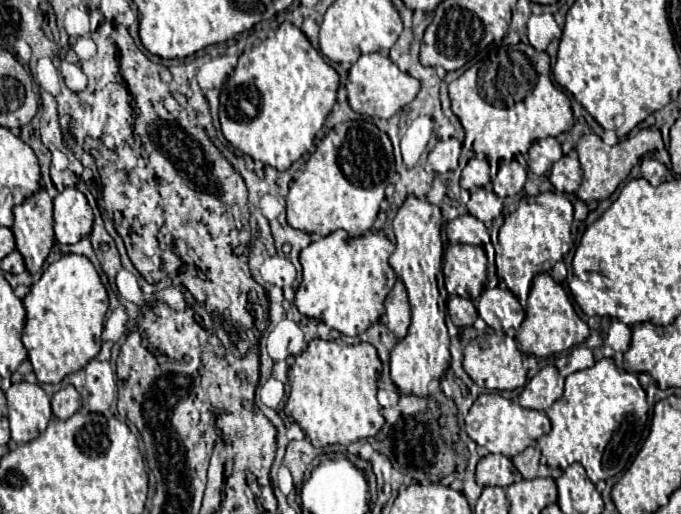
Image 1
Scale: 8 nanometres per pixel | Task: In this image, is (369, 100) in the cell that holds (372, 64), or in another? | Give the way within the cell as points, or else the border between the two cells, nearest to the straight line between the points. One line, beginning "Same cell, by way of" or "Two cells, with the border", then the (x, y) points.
Same cell, by way of (374, 82)

